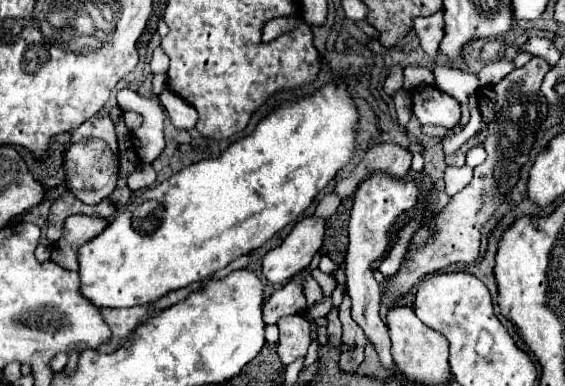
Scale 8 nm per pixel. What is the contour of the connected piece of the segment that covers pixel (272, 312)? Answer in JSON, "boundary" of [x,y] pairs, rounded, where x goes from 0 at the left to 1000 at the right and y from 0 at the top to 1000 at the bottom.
{"boundary":[[[526,710],[501,746],[487,751],[480,772],[465,782],[465,829],[469,839],[490,839],[494,824],[512,813],[536,813],[543,798],[536,751],[533,751],[533,710]]]}

